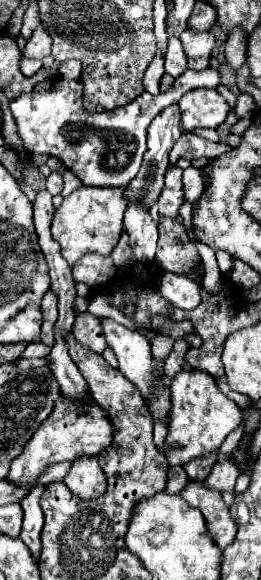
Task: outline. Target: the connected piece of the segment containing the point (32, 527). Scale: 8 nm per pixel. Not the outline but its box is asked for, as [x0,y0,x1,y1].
[20,486,44,564]

